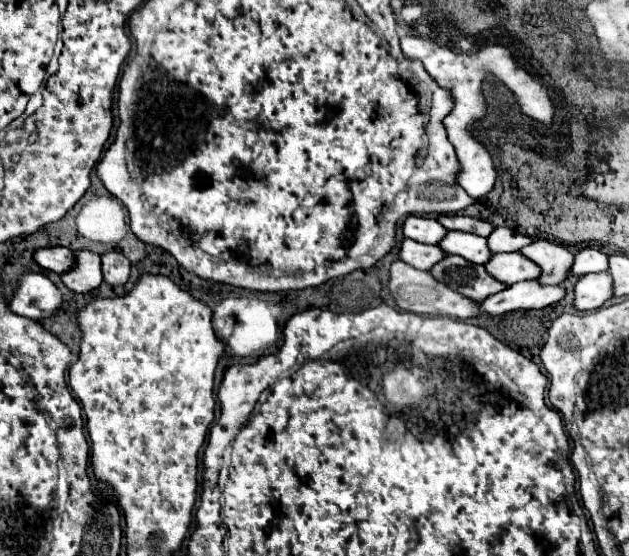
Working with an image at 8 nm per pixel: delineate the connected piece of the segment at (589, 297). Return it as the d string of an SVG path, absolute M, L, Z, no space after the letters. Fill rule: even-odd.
M609 273L583 275L575 285L573 305L579 311L593 311L603 307L613 297L613 277Z

